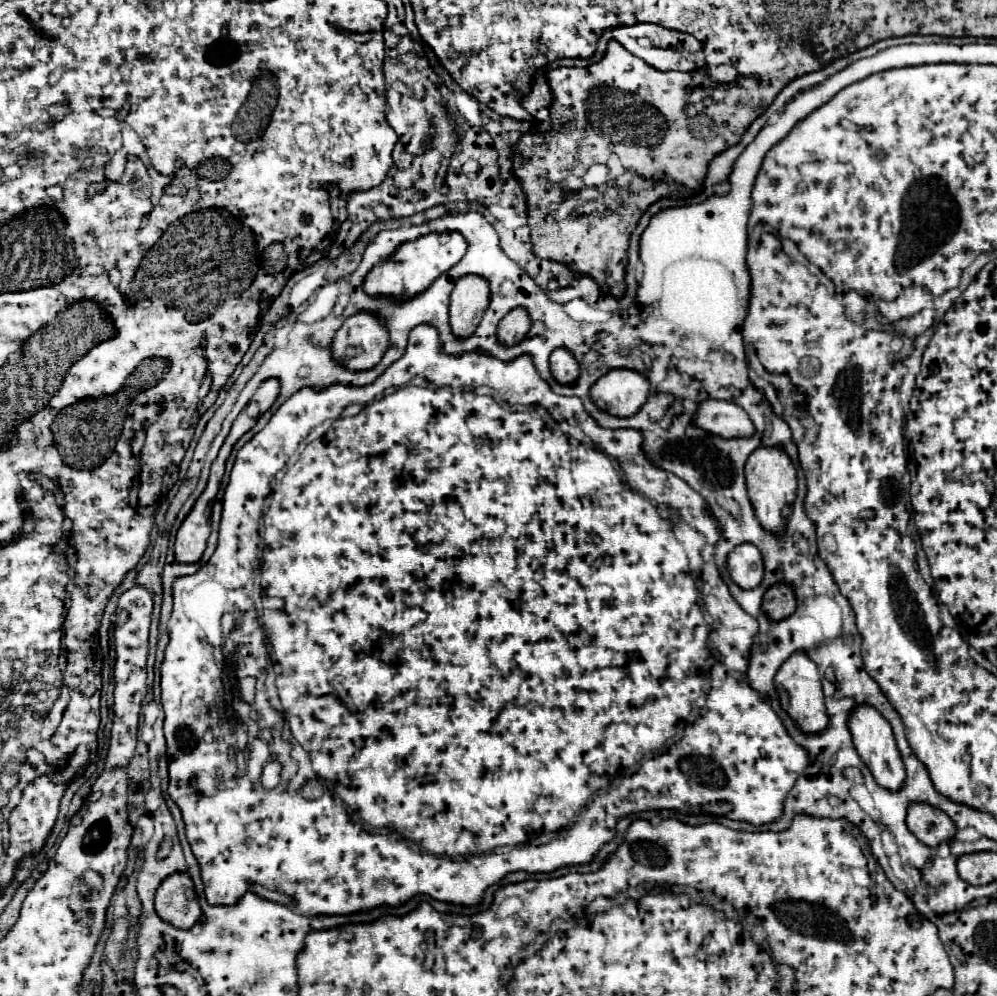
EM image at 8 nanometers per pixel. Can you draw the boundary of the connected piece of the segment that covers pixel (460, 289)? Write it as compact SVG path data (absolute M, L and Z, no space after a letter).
M473 274L457 280L449 304L449 324L453 336L469 338L479 326L487 304L489 304L489 284L485 280Z

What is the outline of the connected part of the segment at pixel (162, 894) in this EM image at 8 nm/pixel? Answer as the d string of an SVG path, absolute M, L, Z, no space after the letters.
M171 874L161 882L155 894L155 912L181 930L191 930L203 918L189 874Z

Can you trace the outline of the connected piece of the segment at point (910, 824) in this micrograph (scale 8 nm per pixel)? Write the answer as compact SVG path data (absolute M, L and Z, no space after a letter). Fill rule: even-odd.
M929 804L909 806L907 828L915 834L917 840L921 840L925 846L931 846L931 848L951 842L957 834L955 822L945 812Z

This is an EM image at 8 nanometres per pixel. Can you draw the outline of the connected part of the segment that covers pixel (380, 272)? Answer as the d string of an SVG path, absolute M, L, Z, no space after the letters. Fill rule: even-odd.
M443 232L443 234L427 234L413 242L405 242L397 248L397 252L373 268L365 282L363 290L369 296L389 296L395 302L403 302L407 298L415 298L417 294L425 292L443 272L451 270L467 252L465 238L459 232Z

